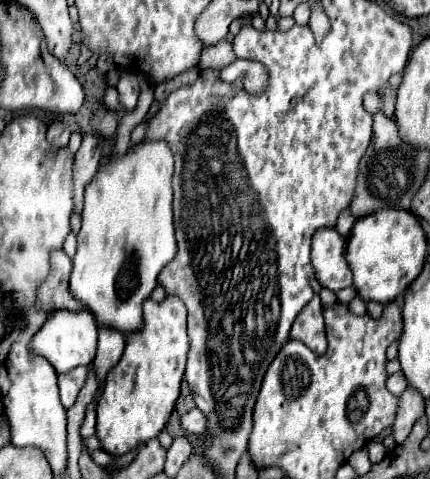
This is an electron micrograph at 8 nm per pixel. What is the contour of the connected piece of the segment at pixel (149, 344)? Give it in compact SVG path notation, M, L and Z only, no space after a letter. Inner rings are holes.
M166 297L162 303L148 299L144 303L144 329L126 335L124 355L108 373L102 397L96 405L96 435L106 453L120 457L146 439L160 435L180 395L186 357L188 333L184 303L176 297Z

